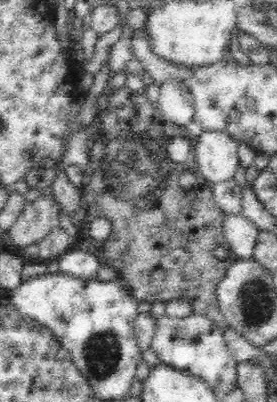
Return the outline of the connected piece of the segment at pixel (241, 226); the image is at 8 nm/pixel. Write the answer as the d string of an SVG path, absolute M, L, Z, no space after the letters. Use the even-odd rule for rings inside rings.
M222 212L219 229L230 244L233 257L251 257L251 246L257 227L247 217L240 212Z

